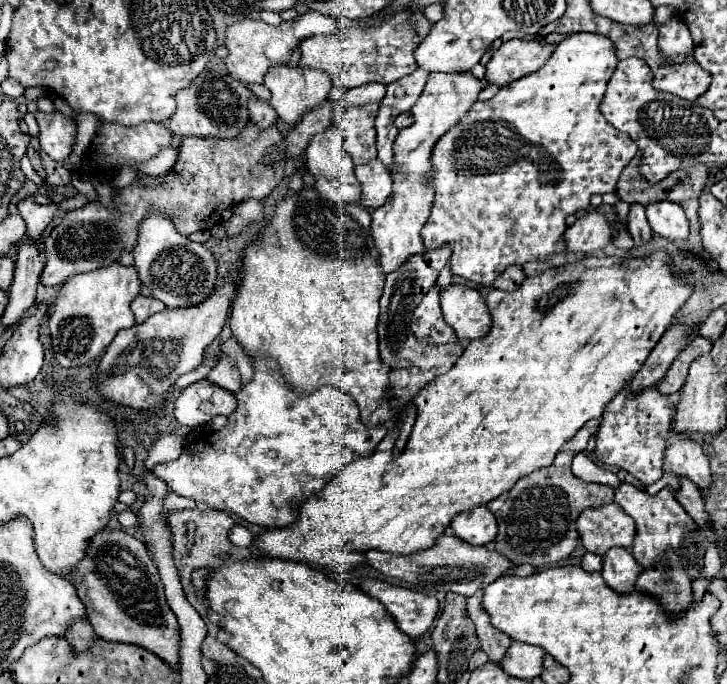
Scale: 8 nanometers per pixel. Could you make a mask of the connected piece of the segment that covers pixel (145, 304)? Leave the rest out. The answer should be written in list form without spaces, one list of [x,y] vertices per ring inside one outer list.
[[[138,296],[134,302],[132,302],[132,312],[136,316],[136,322],[142,324],[144,320],[148,320],[148,316],[156,314],[156,312],[162,312],[166,306],[164,302],[156,300],[156,298],[146,298],[146,296]]]

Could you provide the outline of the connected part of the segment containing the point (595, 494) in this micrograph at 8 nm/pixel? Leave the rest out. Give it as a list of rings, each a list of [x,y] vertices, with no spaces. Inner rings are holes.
[[[600,420],[586,422],[578,430],[576,438],[568,440],[562,446],[562,450],[556,456],[556,462],[550,468],[542,470],[548,474],[540,474],[540,470],[538,470],[530,476],[524,476],[514,484],[512,490],[504,492],[500,498],[486,504],[498,520],[498,536],[494,540],[496,552],[506,556],[514,564],[532,564],[538,568],[554,564],[554,562],[570,556],[570,552],[574,550],[576,540],[578,540],[576,518],[580,516],[580,512],[584,508],[592,508],[592,506],[606,506],[614,498],[612,486],[588,484],[588,482],[580,480],[578,476],[574,476],[574,472],[570,468],[572,456],[586,448],[590,436],[598,432],[598,426],[600,426]],[[554,474],[560,480],[554,480]],[[522,498],[530,500],[532,504],[530,506],[522,504]]]

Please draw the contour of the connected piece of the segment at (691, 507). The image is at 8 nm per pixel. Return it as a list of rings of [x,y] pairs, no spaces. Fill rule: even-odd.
[[[686,476],[680,478],[680,488],[674,492],[676,500],[684,506],[684,510],[708,532],[708,516],[704,514],[704,500],[702,500],[702,494],[700,494],[700,488],[688,480]]]

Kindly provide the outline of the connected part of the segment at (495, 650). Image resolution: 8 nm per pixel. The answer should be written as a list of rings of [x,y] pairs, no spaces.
[[[478,590],[474,596],[468,598],[466,610],[468,610],[470,618],[472,618],[474,624],[476,624],[476,634],[478,634],[478,638],[480,638],[480,648],[490,656],[492,662],[498,664],[498,662],[502,660],[506,648],[510,646],[512,638],[490,624],[490,616],[488,616],[486,610],[482,608],[482,592],[480,592],[480,590]]]

